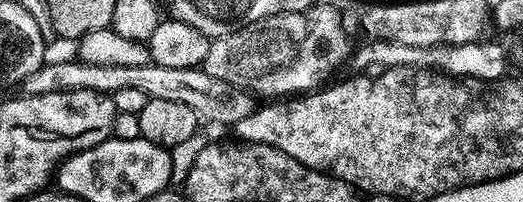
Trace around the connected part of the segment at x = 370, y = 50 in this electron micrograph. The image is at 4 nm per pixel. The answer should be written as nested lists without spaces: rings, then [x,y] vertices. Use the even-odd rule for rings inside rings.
[[[367,40],[364,46],[359,46],[349,58],[349,66],[355,72],[364,72],[369,64],[381,64],[386,68],[405,66],[409,70],[430,70],[442,76],[450,76],[456,80],[478,80],[480,82],[497,82],[504,77],[507,70],[507,54],[495,42],[480,40],[466,42],[456,46],[414,46],[400,42],[381,42]]]

